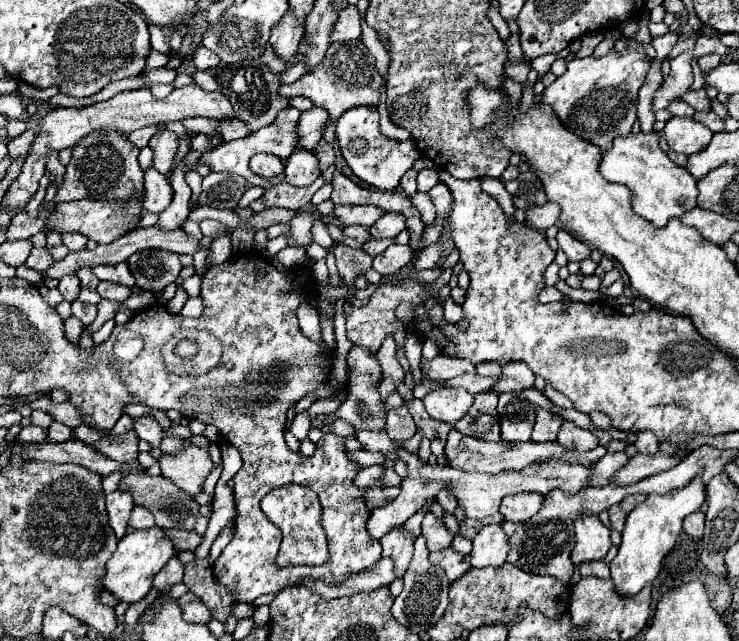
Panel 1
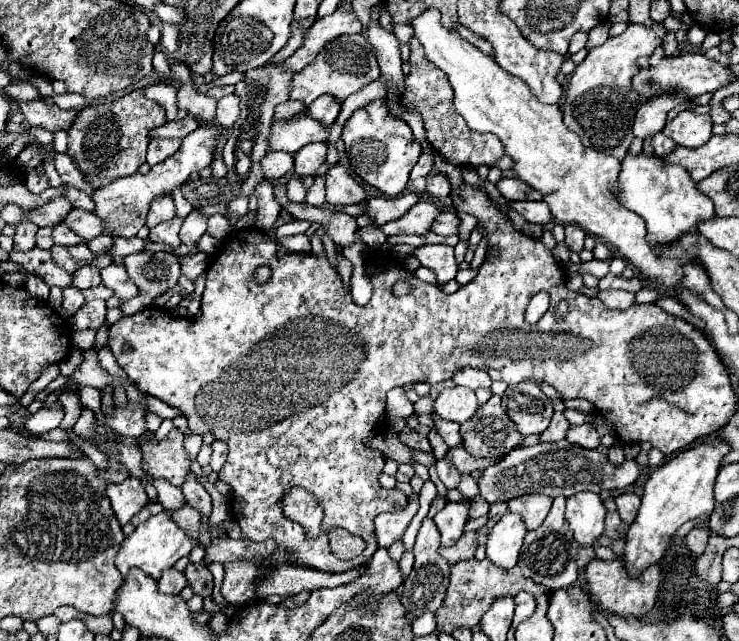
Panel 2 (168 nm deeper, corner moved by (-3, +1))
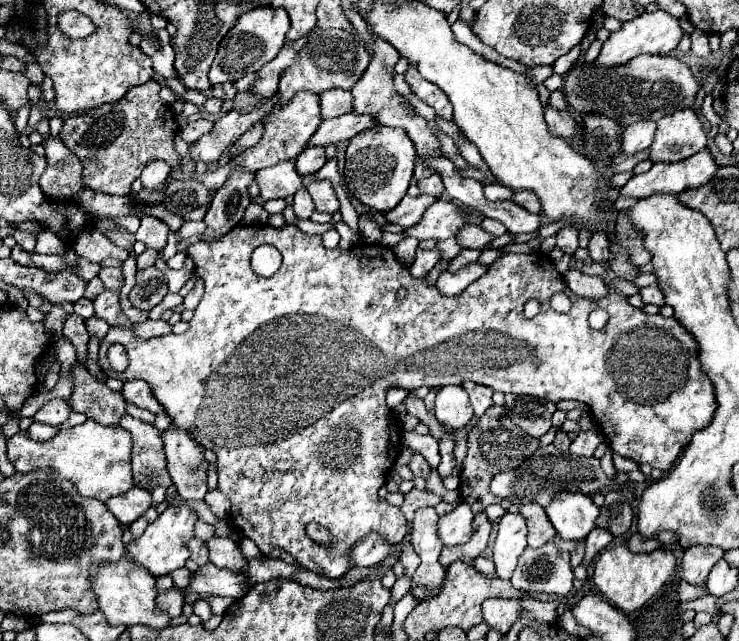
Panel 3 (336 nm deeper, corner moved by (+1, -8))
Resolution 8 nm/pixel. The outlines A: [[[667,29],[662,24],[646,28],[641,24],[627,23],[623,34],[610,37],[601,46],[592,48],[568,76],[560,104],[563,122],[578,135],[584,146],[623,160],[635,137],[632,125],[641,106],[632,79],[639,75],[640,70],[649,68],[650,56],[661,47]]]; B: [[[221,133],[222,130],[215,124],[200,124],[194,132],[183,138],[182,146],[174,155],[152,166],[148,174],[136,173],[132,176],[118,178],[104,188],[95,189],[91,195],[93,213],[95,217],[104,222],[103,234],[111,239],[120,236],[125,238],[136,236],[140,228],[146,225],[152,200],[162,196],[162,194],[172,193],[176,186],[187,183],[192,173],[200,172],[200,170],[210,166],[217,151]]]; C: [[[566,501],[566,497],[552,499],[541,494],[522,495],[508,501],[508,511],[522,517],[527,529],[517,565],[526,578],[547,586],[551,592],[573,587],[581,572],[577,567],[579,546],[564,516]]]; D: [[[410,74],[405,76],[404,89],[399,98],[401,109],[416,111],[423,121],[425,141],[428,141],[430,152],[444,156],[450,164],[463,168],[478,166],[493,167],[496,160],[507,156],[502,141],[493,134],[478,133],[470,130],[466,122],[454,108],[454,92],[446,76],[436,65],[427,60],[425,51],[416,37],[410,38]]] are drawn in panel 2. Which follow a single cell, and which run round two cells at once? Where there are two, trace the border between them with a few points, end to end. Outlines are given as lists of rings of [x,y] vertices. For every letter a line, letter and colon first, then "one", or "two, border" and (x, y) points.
A: one
B: one
C: two, border (553, 499), (549, 511), (539, 526), (527, 531)
D: one

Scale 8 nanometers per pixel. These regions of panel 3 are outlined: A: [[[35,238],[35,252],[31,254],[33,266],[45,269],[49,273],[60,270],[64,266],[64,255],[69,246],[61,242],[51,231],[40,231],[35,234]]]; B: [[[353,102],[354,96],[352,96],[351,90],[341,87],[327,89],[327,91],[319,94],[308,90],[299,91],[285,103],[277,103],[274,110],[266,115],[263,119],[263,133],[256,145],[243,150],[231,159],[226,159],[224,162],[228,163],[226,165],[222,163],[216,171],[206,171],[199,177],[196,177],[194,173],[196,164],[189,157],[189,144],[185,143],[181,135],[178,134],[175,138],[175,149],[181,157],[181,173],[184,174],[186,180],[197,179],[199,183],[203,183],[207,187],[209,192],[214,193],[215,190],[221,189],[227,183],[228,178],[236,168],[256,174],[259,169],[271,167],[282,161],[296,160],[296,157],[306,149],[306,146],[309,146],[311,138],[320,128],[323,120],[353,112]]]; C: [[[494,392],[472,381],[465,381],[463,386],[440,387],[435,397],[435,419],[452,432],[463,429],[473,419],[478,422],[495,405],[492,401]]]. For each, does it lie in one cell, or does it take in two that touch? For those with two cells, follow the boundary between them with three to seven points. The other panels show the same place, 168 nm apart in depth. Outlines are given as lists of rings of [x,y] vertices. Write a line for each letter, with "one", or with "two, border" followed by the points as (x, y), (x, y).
A: two, border (35, 252), (61, 254), (63, 256)
B: two, border (319, 94), (320, 116), (323, 119)
C: two, border (463, 385), (472, 406), (474, 418)

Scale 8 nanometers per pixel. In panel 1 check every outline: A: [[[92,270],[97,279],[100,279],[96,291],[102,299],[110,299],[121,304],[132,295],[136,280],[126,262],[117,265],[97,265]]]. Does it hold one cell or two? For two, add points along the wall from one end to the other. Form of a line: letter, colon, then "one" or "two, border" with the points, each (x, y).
A: two, border (100, 280), (115, 282), (131, 288)

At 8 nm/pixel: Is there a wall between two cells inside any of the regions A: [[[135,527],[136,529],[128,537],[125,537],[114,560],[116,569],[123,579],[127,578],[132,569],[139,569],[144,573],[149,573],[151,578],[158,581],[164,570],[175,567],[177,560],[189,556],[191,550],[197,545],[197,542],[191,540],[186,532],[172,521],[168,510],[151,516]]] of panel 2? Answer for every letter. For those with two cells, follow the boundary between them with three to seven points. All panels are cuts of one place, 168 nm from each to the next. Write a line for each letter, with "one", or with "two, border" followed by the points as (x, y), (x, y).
A: one

